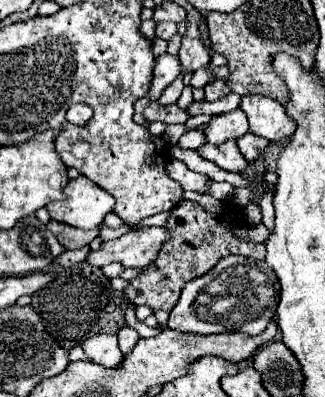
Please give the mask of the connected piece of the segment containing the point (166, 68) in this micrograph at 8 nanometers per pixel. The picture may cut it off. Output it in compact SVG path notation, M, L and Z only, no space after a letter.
M162 54L156 58L156 68L152 72L152 88L148 90L148 100L160 98L160 94L178 78L180 60L172 54Z

